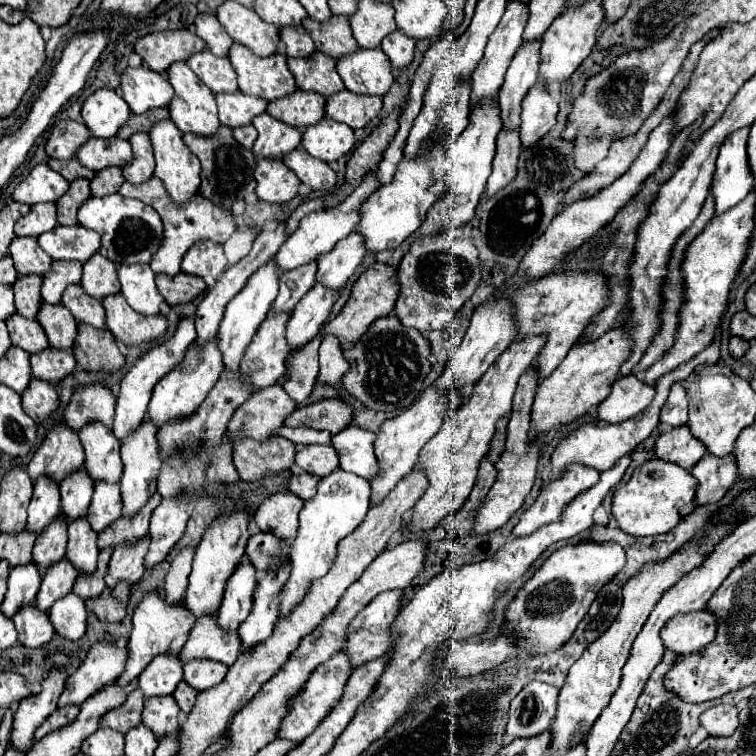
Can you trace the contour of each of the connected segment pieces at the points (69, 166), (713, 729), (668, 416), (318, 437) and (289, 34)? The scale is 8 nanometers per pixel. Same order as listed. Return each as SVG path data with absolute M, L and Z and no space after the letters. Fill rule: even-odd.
M73 158L73 160L69 160L69 162L49 160L47 164L49 164L51 170L59 172L59 174L61 174L65 180L69 180L69 182L73 182L73 180L77 180L77 178L87 178L87 180L93 180L93 178L95 178L95 174L93 174L91 170L87 170L85 166L81 166L77 158Z
M717 704L701 714L701 726L709 732L709 736L731 736L737 724L737 708L731 704Z
M675 382L671 386L669 398L661 408L661 422L669 426L683 426L687 424L687 396L681 382Z
M279 428L277 436L291 440L297 446L307 446L307 444L331 444L331 434L329 432L315 432L311 428Z
M281 28L281 40L287 46L287 56L291 58L307 58L315 52L313 40L303 28Z

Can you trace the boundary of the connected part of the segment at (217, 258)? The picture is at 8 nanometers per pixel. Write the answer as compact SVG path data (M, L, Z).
M199 240L195 242L189 252L183 256L181 270L185 274L193 276L213 276L217 278L227 268L227 258L223 254L223 246L215 244L211 240Z

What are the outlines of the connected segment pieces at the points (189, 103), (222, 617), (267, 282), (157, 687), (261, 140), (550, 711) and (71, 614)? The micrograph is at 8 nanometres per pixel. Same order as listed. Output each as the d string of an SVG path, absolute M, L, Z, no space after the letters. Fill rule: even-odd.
M177 62L167 70L169 82L175 88L177 98L169 104L169 114L171 120L177 124L177 128L183 134L195 134L195 136L203 136L209 138L219 130L219 118L217 118L217 104L215 104L215 96L209 92L209 88L191 72L191 68L185 62Z
M239 564L227 582L223 602L217 614L217 624L223 630L237 630L239 624L251 614L255 588L255 568L251 564Z
M269 262L263 268L259 268L259 272L255 272L255 276L251 276L251 280L247 280L243 292L239 292L225 308L225 318L223 318L223 322L219 326L219 334L217 334L217 340L219 340L217 348L223 356L223 366L229 372L239 372L247 344L251 344L255 330L259 328L259 324L263 324L263 320L267 318L267 312L271 310L271 304L273 304L273 300L277 296L277 288L279 288L277 286L279 276L275 276L275 274L277 274L275 262Z
M157 656L139 676L139 690L145 698L171 696L183 680L183 664L179 656Z
M267 112L257 116L253 120L253 126L259 132L259 138L253 144L253 152L259 158L269 160L281 160L285 154L293 152L301 144L301 130L287 126L275 118L271 118Z
M529 682L511 700L507 734L513 738L527 738L539 736L539 732L547 732L555 716L557 694L559 690L549 684Z
M71 592L71 596L65 596L51 606L49 620L61 638L75 642L75 640L83 638L83 634L87 630L85 602Z

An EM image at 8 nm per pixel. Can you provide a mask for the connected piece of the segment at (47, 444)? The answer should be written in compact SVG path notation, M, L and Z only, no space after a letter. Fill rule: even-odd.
M57 426L45 438L45 442L35 452L33 460L27 466L31 480L39 476L51 478L55 484L61 484L69 474L83 468L83 446L79 436L67 428Z

